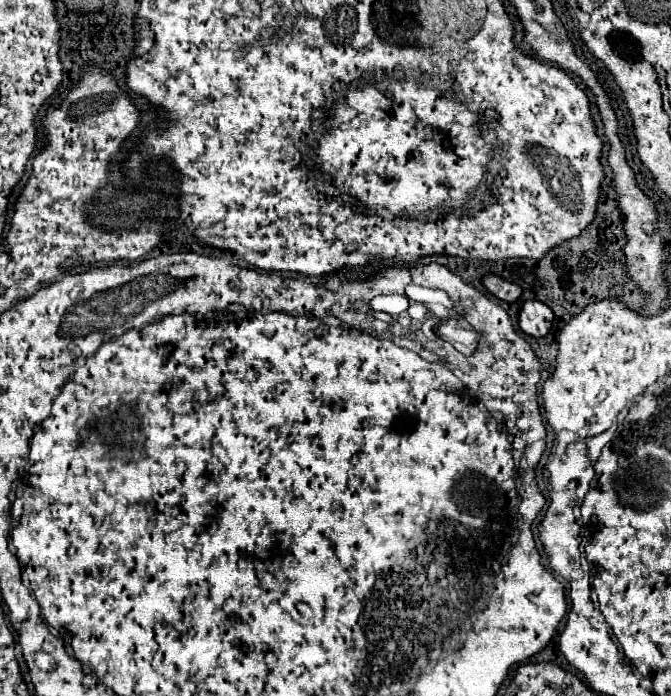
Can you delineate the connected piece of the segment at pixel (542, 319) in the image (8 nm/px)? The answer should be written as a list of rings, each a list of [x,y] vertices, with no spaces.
[[[528,300],[524,302],[522,310],[520,310],[520,328],[534,338],[542,338],[552,330],[552,322],[554,322],[554,312],[538,302],[538,300]]]

